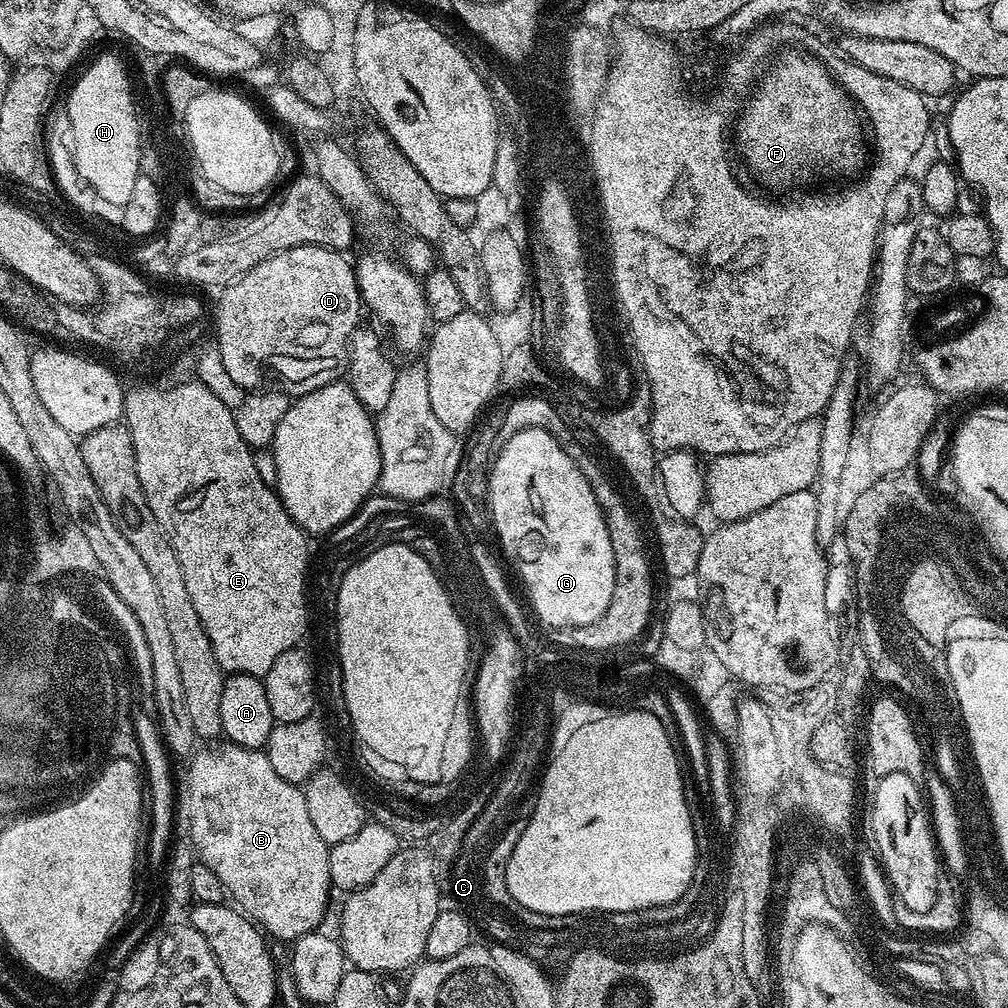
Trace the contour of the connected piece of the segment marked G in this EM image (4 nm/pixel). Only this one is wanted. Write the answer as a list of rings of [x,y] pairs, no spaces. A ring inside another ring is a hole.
[[[526,428],[514,434],[498,449],[492,462],[488,494],[496,508],[496,521],[504,544],[520,563],[515,573],[524,572],[544,620],[568,629],[602,618],[610,606],[610,598],[614,598],[614,550],[610,546],[610,530],[586,474],[578,470],[568,450],[542,428]]]

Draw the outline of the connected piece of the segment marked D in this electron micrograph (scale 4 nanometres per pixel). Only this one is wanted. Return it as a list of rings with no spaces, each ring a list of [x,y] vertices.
[[[322,245],[294,246],[292,249],[282,250],[280,253],[266,258],[265,261],[259,262],[248,273],[242,274],[219,293],[221,296],[220,301],[216,304],[216,336],[214,336],[214,342],[222,354],[222,363],[226,365],[226,371],[230,373],[230,378],[234,378],[234,382],[238,382],[238,386],[242,386],[245,390],[253,387],[252,360],[262,371],[277,376],[284,383],[281,384],[283,391],[293,397],[304,396],[306,393],[318,390],[327,384],[335,384],[347,373],[348,343],[352,340],[354,330],[361,323],[362,301],[356,285],[356,270],[353,261],[347,260],[346,257],[348,256],[343,251],[323,248]]]

